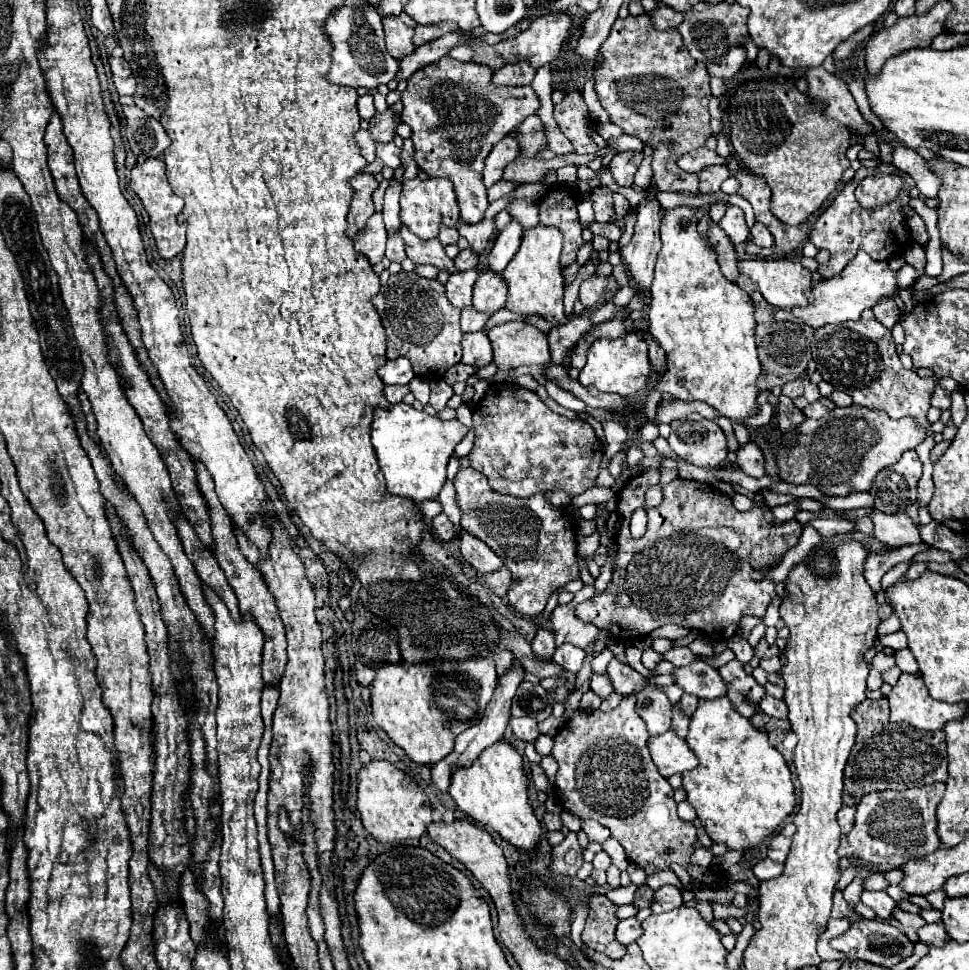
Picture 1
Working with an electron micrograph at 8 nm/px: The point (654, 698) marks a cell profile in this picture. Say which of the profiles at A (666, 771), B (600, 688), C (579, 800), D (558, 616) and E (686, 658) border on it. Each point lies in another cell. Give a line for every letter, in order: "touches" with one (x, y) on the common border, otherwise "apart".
A: touches (659, 734)
B: apart
C: touches (640, 715)
D: apart
E: apart

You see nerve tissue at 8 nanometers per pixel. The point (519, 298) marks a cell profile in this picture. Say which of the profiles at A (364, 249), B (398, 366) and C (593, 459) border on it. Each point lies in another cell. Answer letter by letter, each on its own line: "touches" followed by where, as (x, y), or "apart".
A: apart
B: apart
C: apart

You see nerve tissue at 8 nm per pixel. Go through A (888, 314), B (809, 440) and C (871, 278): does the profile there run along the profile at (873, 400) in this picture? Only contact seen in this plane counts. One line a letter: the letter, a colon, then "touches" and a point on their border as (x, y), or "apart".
A: touches (879, 321)
B: touches (889, 415)
C: touches (844, 321)

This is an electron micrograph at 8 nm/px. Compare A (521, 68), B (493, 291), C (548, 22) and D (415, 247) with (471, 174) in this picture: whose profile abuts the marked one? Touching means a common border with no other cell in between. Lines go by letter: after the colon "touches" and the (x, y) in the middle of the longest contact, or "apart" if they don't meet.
A: touches (506, 85)
B: apart
C: touches (484, 65)
D: apart

